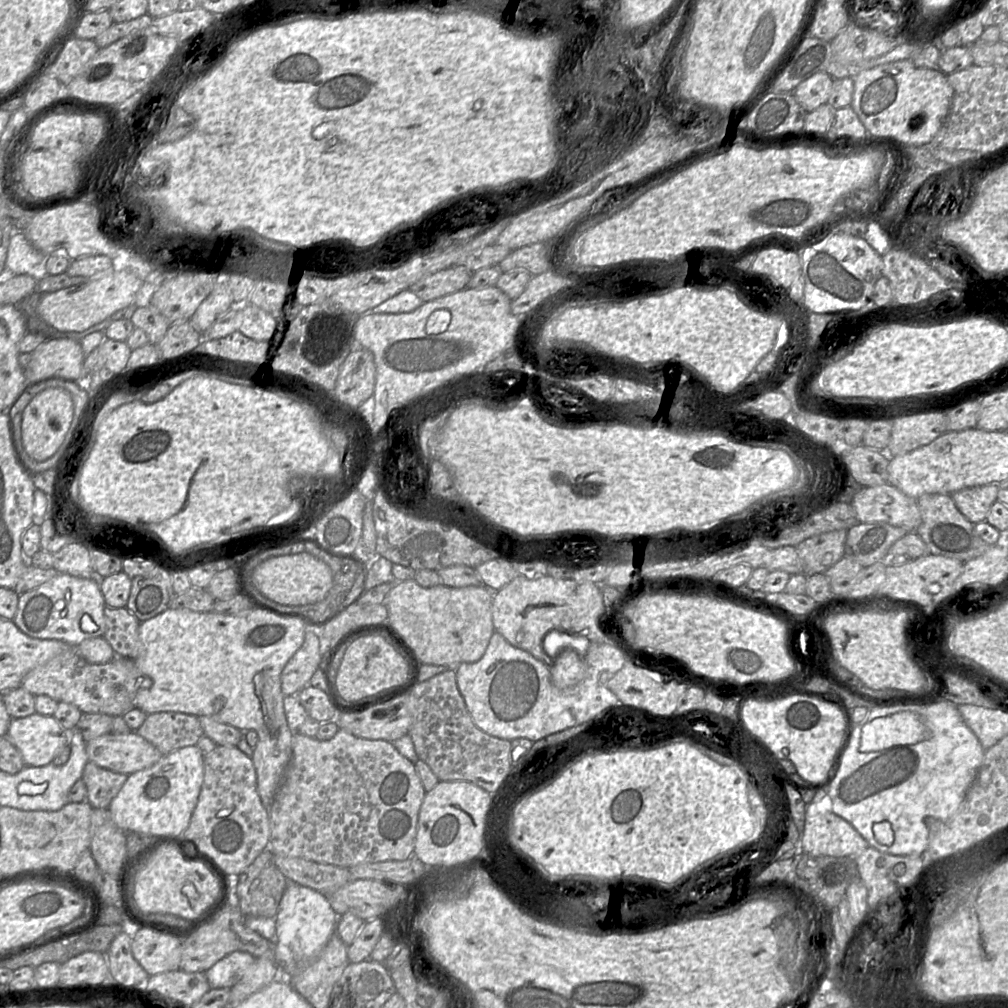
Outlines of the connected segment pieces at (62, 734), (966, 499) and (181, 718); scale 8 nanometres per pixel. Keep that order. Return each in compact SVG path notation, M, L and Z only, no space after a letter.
M37 712L24 718L11 719L6 736L20 751L26 766L41 767L52 763L63 748L70 745L70 733L59 724L54 716L46 716Z
M989 484L962 489L951 496L964 517L972 524L978 524L986 520L991 506L997 501L997 495L997 484Z
M179 712L147 714L135 732L155 746L162 755L196 745L204 735L198 717Z

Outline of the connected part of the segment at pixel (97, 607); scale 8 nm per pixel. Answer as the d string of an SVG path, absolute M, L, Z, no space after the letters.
M57 573L49 581L19 595L13 622L30 637L60 640L69 646L77 646L88 638L102 637L106 631L106 603L99 587L99 580L96 576L82 578Z

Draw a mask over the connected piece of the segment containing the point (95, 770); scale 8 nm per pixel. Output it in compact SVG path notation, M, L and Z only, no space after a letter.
M88 761L81 778L87 787L86 801L93 808L108 808L127 778L126 774L113 772Z

